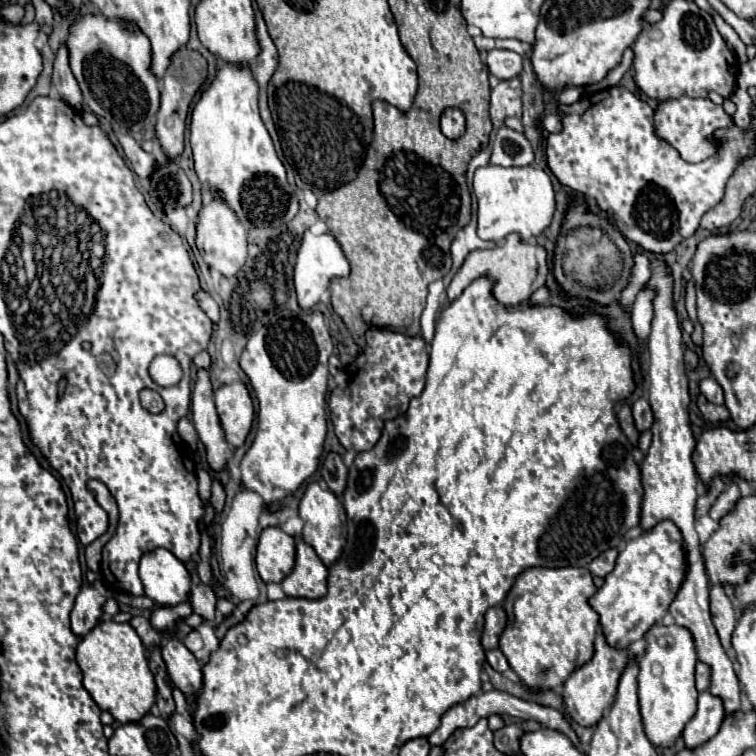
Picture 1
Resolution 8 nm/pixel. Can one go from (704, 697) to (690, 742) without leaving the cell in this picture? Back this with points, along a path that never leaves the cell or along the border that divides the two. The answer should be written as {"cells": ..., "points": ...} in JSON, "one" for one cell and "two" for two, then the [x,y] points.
{"cells":"one","points":[[696,725],[689,728]]}

